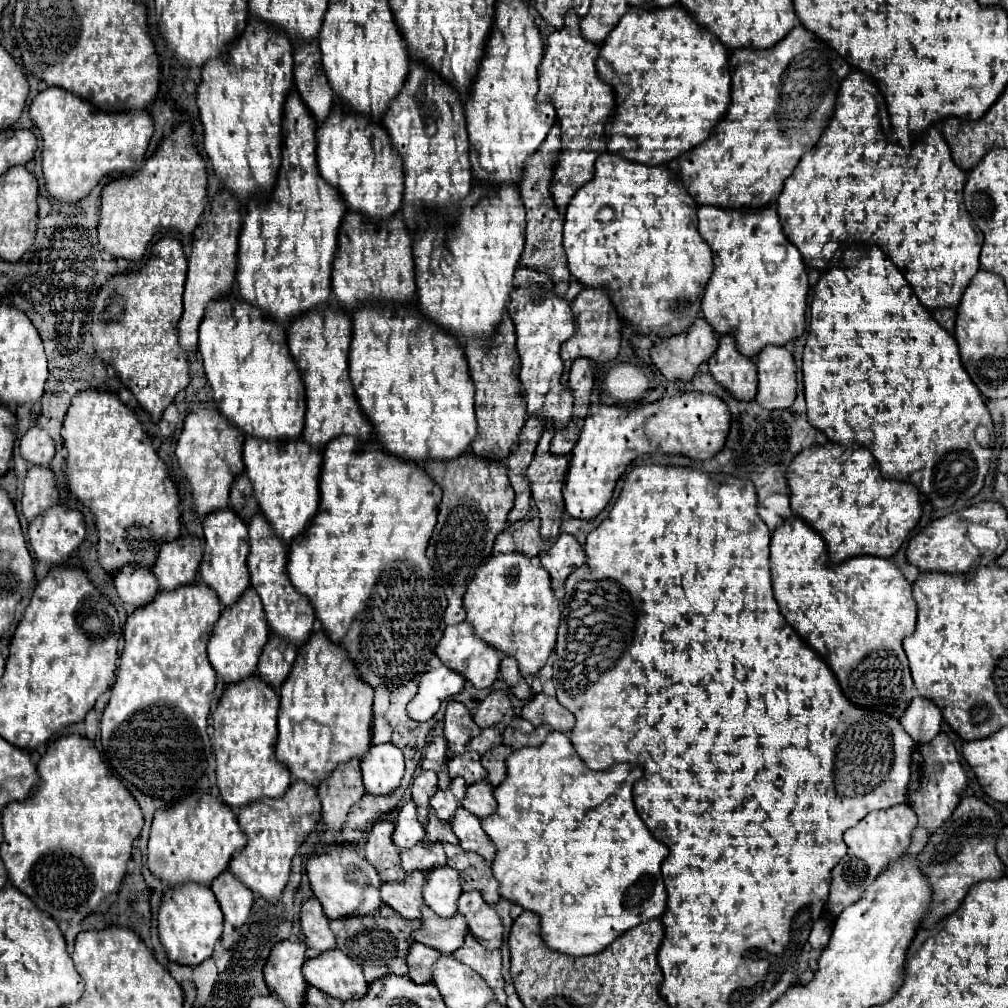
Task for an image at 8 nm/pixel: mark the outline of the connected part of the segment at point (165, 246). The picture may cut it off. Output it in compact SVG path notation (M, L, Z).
M164 236L152 246L148 262L138 272L112 276L94 302L92 336L96 352L116 368L154 422L162 418L164 408L190 382L190 360L178 340L186 270L188 260L180 240Z

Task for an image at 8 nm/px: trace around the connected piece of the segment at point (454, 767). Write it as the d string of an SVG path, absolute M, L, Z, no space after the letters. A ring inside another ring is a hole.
M464 752L462 756L454 756L448 762L448 772L450 772L450 778L462 776L462 778L466 778L468 784L486 778L486 770L480 764L478 752Z

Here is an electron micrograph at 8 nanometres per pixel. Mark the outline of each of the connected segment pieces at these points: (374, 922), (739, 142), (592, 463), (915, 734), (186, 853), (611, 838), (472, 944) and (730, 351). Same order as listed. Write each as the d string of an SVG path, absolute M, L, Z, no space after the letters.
M382 904L372 916L346 916L330 922L330 928L336 936L336 944L346 956L350 956L354 962L358 962L364 970L366 982L372 982L376 978L390 974L404 976L408 974L408 964L406 964L406 952L410 944L414 942L410 932L412 932L412 922L402 918L398 912L394 912L388 904Z
M796 26L776 46L768 50L740 48L730 54L732 100L726 116L714 126L710 138L698 148L684 152L668 168L682 180L686 192L698 206L718 206L730 210L756 210L774 204L782 192L786 178L794 172L800 158L812 150L834 114L840 82L850 74L850 66L824 40Z
M682 392L652 404L632 406L590 406L580 438L572 450L564 486L564 508L570 518L594 520L610 502L614 484L624 470L642 454L682 454L692 460L708 460L722 450L730 428L726 404L710 394Z
M914 696L910 708L906 710L906 716L900 722L908 736L914 740L914 744L928 744L940 732L942 714L936 704Z
M192 794L170 808L158 810L152 820L148 842L148 866L168 886L196 882L210 884L228 868L234 852L242 850L246 836L228 804L212 794Z
M550 732L538 748L514 750L506 766L506 778L494 788L498 808L482 820L484 832L496 846L492 872L500 882L502 898L540 918L540 936L550 950L568 956L596 954L626 930L662 916L666 890L660 864L666 860L668 848L650 836L634 808L632 786L644 774L640 766L614 764L608 770L594 772L586 768L562 732Z
M466 934L464 944L454 952L454 958L458 958L462 964L470 966L474 972L478 972L490 988L504 988L502 978L502 958L500 950L486 950L478 944L478 940L472 934Z
M732 336L720 338L720 346L714 352L714 356L708 360L708 368L712 378L734 398L744 402L756 398L756 390L758 390L756 366L750 358L736 352Z

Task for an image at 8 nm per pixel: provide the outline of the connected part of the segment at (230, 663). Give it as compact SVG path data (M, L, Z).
M250 586L240 596L238 602L224 608L222 616L214 624L214 632L208 642L208 658L210 658L212 668L222 676L222 680L226 684L238 682L238 680L254 674L262 648L268 640L268 634L270 634L270 630L266 624L264 610L262 610L262 600L260 600L258 592Z

